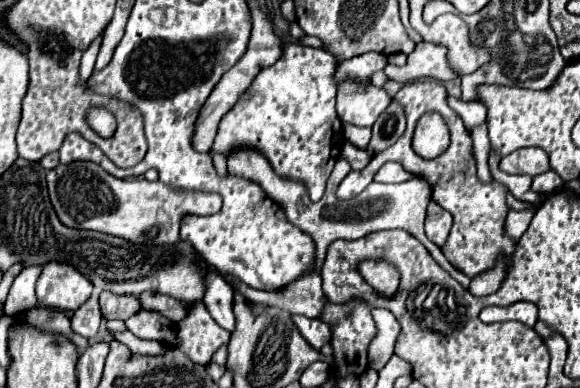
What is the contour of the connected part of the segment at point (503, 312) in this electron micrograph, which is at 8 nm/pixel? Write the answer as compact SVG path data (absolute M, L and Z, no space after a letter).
M514 303L508 307L486 307L480 313L480 319L484 323L496 323L496 321L520 321L528 327L534 327L538 319L538 307L534 303Z

